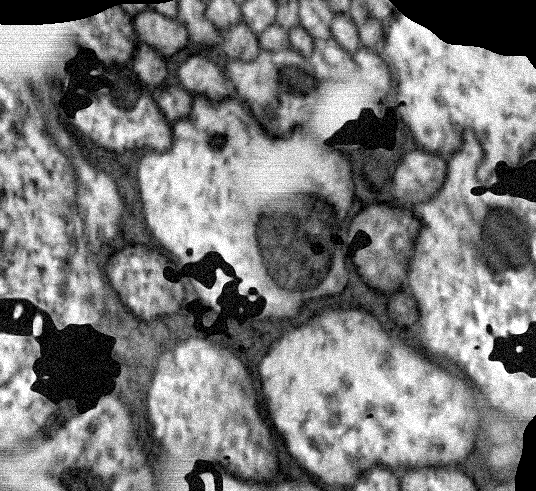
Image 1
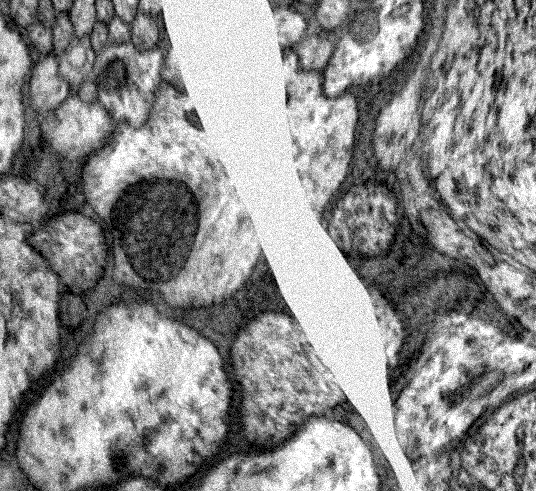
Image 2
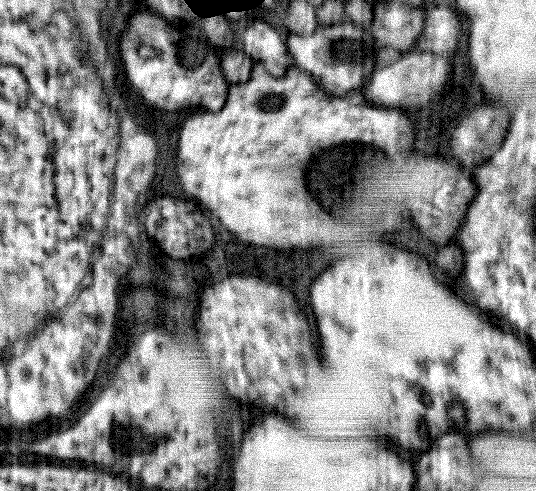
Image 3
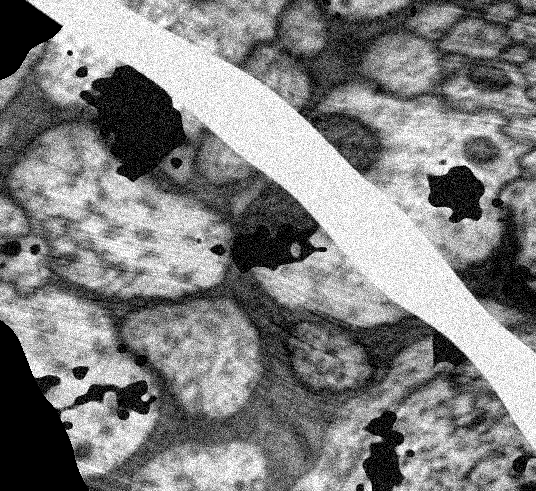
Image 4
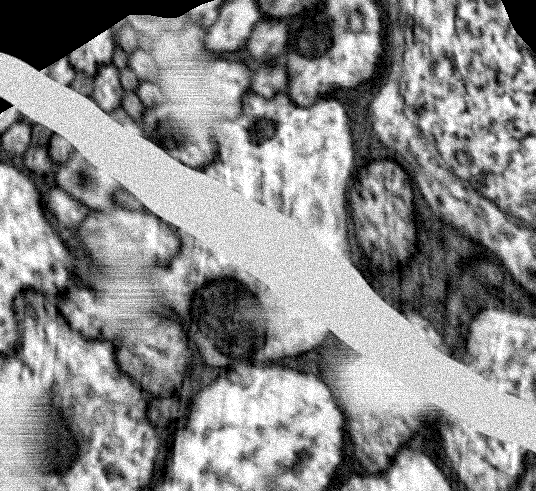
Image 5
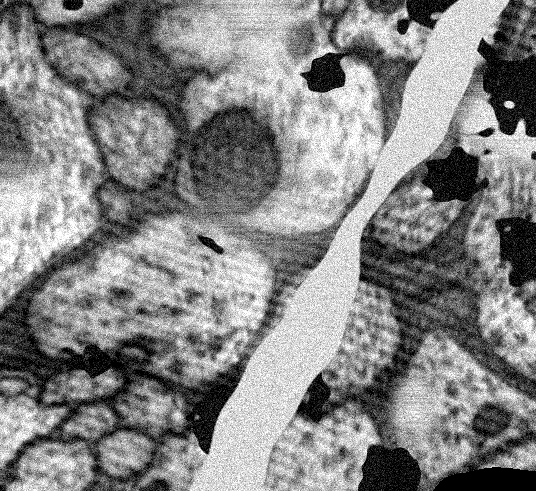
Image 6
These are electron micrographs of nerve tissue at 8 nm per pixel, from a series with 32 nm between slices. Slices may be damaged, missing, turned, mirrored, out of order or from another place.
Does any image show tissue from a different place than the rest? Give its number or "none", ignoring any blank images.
none

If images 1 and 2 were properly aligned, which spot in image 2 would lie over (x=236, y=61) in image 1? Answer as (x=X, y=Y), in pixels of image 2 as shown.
(x=151, y=49)

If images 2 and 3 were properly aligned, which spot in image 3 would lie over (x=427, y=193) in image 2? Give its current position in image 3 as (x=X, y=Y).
(x=114, y=220)

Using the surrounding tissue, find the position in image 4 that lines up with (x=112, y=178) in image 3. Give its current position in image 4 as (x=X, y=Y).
(x=423, y=385)

